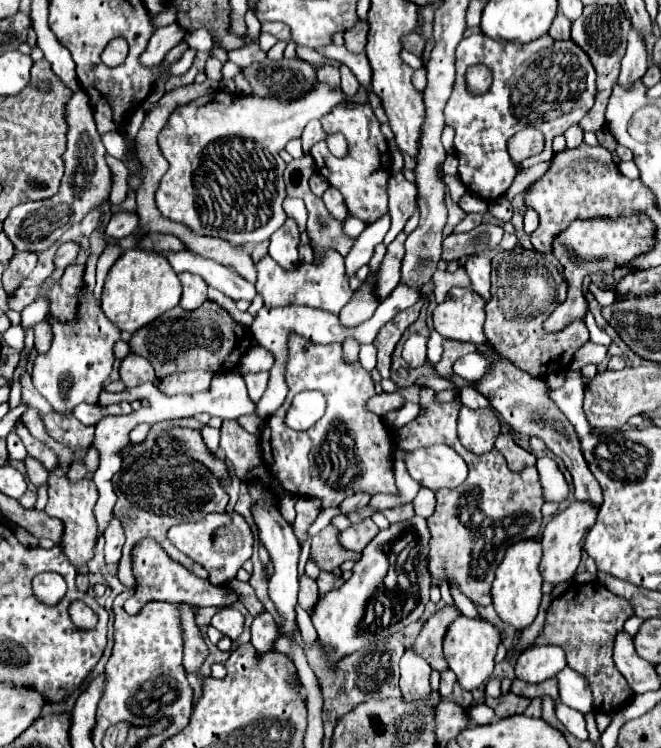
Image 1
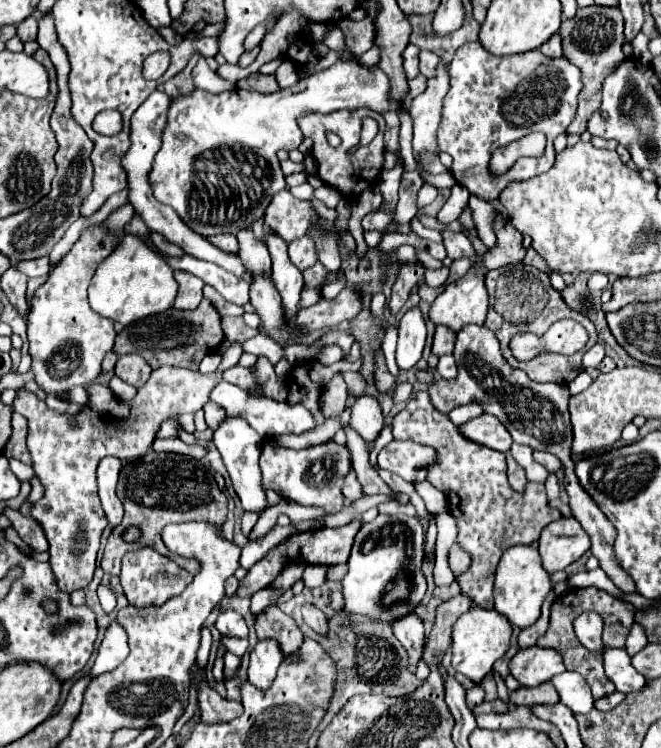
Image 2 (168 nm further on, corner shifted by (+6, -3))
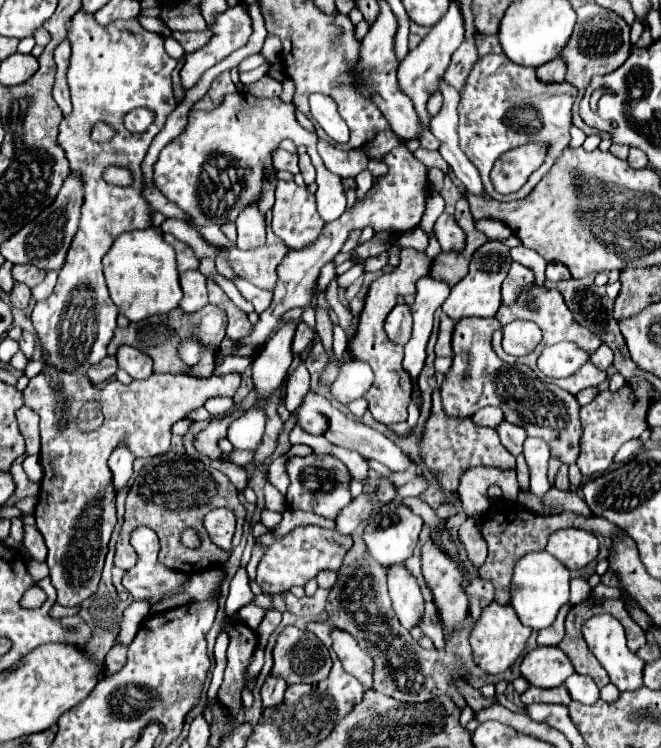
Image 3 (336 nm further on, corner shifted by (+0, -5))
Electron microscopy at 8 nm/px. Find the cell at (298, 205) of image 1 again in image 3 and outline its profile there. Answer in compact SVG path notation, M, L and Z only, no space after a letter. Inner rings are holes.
M278 181L276 203L272 207L272 231L288 247L300 249L312 243L326 221L316 211L316 197L294 181Z

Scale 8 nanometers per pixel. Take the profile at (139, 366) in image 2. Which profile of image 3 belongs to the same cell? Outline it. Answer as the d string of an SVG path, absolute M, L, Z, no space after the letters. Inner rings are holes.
M120 347L116 353L118 367L124 369L132 379L148 379L152 375L152 359L148 355L132 349L132 347Z

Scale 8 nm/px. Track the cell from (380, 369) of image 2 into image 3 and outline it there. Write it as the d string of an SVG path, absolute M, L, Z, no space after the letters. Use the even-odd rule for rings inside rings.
M402 249L400 253L400 265L394 267L394 271L384 273L382 277L378 277L372 285L370 285L370 293L366 297L366 305L364 311L360 315L360 325L358 325L358 333L356 337L348 343L350 353L360 359L370 363L372 371L374 371L374 383L368 389L368 393L364 393L364 399L368 401L368 409L372 411L374 419L390 425L390 423L398 423L398 421L406 421L408 417L408 401L410 401L410 393L412 393L412 381L410 377L400 371L402 367L402 357L404 357L404 347L396 345L394 341L388 339L386 331L384 331L384 321L388 317L388 313L392 311L392 307L396 305L396 297L398 295L414 295L416 293L416 281L424 275L428 275L432 265L432 259L426 253L420 253L416 249Z

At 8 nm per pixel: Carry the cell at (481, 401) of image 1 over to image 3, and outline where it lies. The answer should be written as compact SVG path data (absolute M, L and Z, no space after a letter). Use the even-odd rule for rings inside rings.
M484 407L472 415L472 421L482 427L496 427L496 423L500 423L502 419L504 415L498 407Z

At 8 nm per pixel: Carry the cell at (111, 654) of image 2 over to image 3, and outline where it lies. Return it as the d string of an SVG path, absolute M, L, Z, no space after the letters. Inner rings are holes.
M132 601L124 611L124 619L120 623L120 633L116 637L116 645L130 645L132 639L136 637L136 631L140 627L140 623L148 617L148 613L150 613L148 603Z

